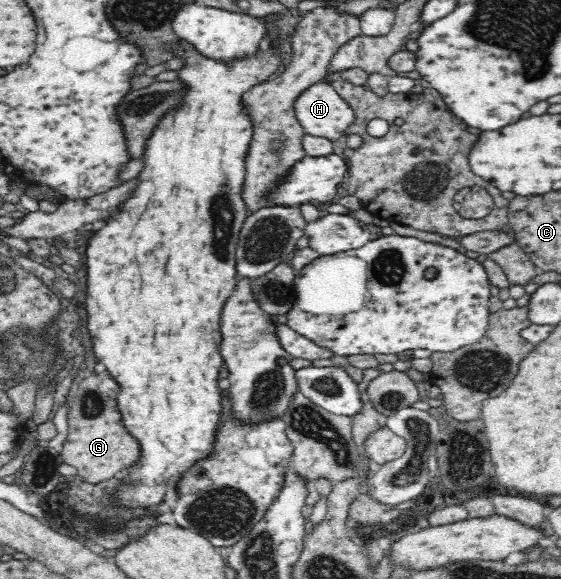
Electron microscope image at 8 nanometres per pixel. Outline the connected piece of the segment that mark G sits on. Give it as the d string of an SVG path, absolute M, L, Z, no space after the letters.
M99 367L82 378L82 382L74 382L74 390L69 393L68 435L60 450L63 463L76 467L80 472L78 476L92 484L110 480L120 470L126 470L140 460L140 444L122 424L122 414L116 402L119 391L116 379L105 368Z

